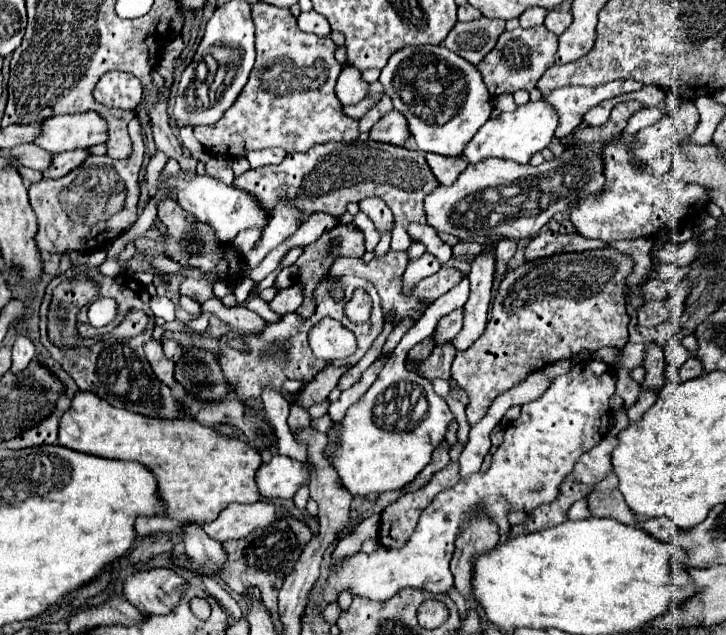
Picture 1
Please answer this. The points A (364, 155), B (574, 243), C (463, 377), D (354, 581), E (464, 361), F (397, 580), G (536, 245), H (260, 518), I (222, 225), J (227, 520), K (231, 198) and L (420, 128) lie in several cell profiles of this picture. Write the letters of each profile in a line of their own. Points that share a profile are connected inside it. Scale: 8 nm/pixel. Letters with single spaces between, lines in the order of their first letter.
A
B G
C E
D F
H J
I K
L

